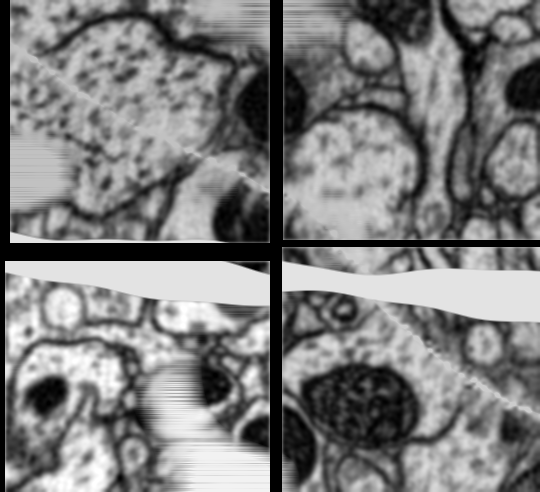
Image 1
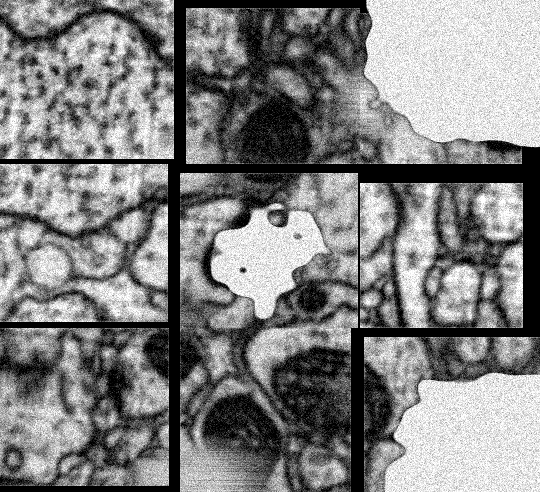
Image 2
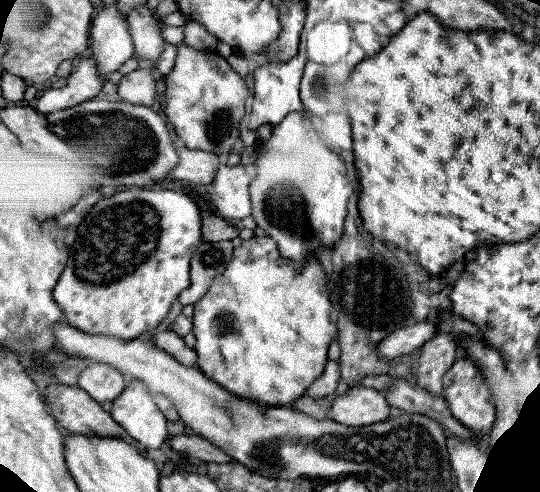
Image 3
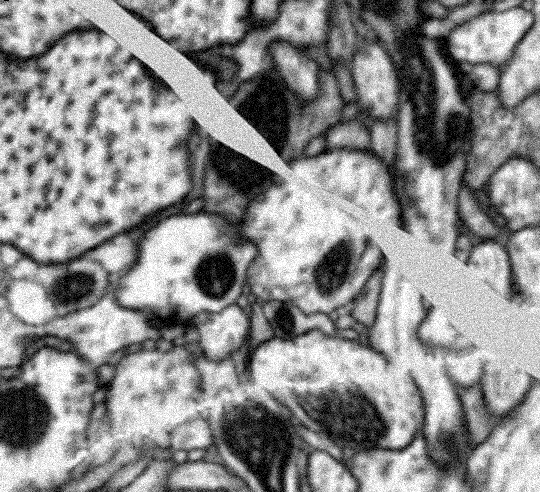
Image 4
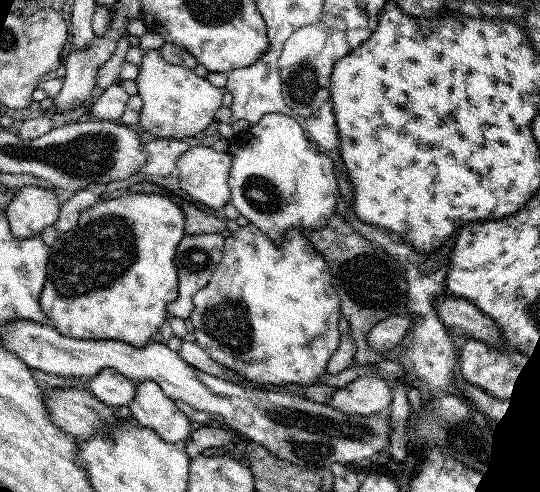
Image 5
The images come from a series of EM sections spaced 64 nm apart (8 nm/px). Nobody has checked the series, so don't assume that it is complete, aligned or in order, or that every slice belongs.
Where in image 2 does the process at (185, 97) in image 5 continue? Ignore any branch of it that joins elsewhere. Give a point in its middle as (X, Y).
(157, 370)

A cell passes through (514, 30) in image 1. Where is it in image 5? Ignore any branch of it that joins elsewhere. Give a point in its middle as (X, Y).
(345, 486)

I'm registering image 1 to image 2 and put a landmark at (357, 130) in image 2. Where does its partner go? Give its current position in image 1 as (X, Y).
(351, 92)

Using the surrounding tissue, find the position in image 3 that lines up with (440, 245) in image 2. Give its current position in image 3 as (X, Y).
(193, 432)

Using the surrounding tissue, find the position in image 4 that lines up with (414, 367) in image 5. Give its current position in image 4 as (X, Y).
(332, 34)

